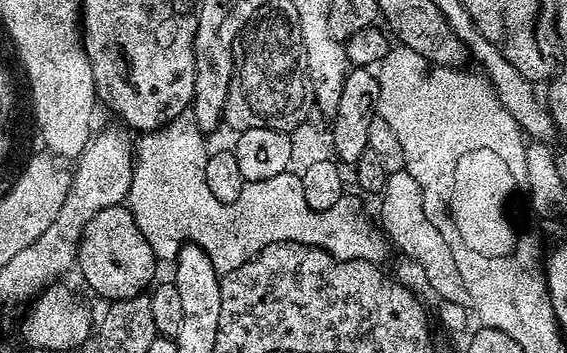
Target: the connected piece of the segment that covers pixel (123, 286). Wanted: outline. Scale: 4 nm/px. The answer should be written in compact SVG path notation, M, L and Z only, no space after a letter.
M119 205L96 213L96 217L88 221L78 246L76 267L82 270L83 281L96 294L113 301L143 294L155 282L154 270L160 263L154 258L152 245L144 241L129 206Z

